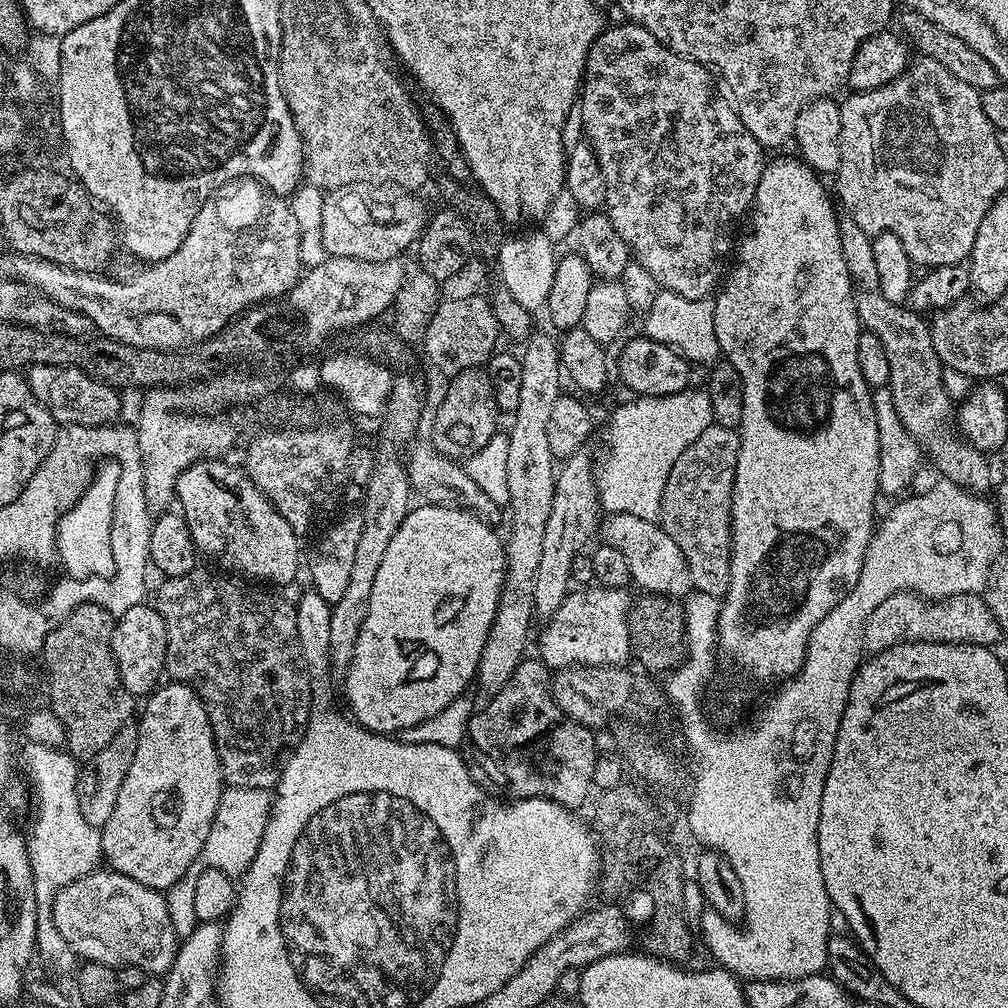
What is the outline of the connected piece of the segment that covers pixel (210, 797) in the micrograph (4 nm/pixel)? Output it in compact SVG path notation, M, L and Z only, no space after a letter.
M161 683L143 701L139 716L138 750L134 750L134 762L130 762L130 770L126 770L126 778L122 778L122 786L118 789L118 802L100 833L103 859L111 871L126 874L126 878L134 878L134 882L142 882L142 886L166 890L200 858L210 825L220 812L219 798L226 785L224 775L220 773L210 718L191 684Z

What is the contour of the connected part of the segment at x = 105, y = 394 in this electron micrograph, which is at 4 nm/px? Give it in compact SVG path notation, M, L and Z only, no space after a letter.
M34 364L27 369L26 379L34 398L56 420L57 425L81 424L110 424L117 419L120 412L121 393L109 384L90 378L81 368L70 366L46 366Z

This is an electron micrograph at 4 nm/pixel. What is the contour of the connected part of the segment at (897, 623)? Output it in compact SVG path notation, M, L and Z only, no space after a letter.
M896 592L864 623L862 648L875 654L895 644L937 640L939 644L982 644L996 646L1002 639L1000 626L994 614L986 606L983 595L952 596L948 600L929 602L915 592Z

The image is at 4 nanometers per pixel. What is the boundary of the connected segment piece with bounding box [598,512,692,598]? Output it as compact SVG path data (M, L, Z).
M611 513L608 521L601 523L598 536L603 543L614 546L614 550L622 550L627 564L630 566L632 584L644 589L645 593L653 596L667 596L669 598L687 597L692 583L686 562L682 558L682 550L678 550L674 538L666 534L656 520L638 518L636 514Z

